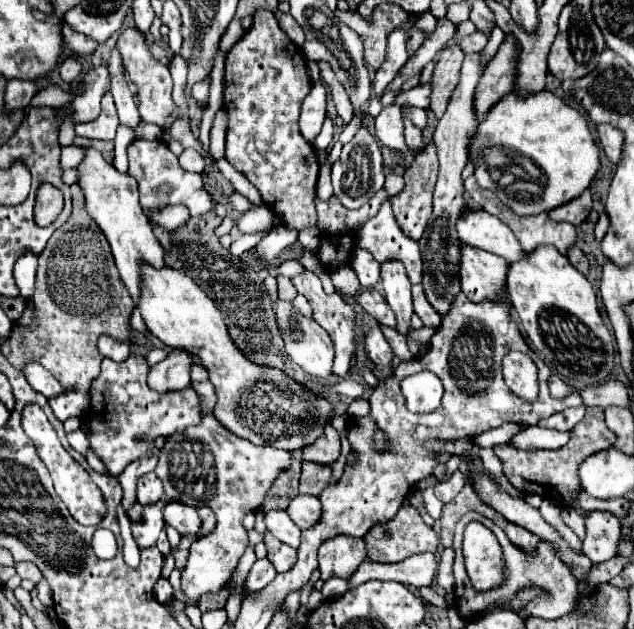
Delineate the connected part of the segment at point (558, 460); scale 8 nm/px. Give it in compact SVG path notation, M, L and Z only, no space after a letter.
M589 407L585 417L571 429L571 439L565 447L557 449L557 451L517 451L513 449L509 443L503 445L495 445L495 453L503 463L503 473L505 477L519 489L525 493L539 493L543 497L553 495L555 493L555 501L559 501L561 505L571 505L573 509L577 509L579 513L583 513L579 507L575 507L575 493L579 491L579 475L577 475L577 467L579 463L587 457L593 455L595 451L601 449L609 449L615 443L615 433L609 431L609 427L605 425L605 415L601 407Z

